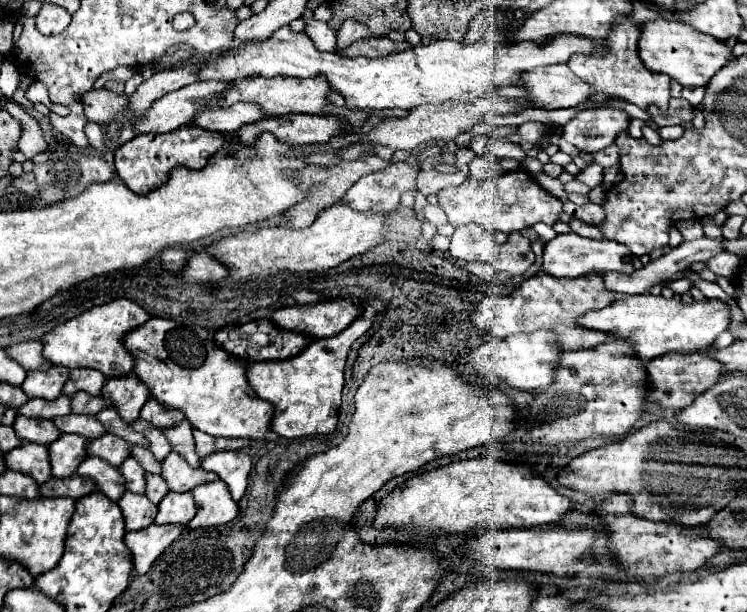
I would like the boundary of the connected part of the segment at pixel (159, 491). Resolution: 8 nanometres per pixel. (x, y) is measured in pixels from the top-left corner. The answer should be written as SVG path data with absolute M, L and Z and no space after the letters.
M147 475L147 491L145 491L145 495L157 505L161 499L163 499L163 495L169 491L169 487L167 487L167 483L161 479L161 475Z

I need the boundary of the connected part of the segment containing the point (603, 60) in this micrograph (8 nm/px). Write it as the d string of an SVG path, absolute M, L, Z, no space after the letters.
M617 19L613 23L613 31L609 37L615 37L615 47L609 49L605 57L593 57L593 55L573 55L569 59L569 69L577 73L585 83L589 83L595 91L605 93L607 97L619 97L627 103L633 103L641 109L657 107L661 113L669 107L669 77L661 73L651 73L643 67L639 55L637 55L637 39L639 39L639 23L631 19Z

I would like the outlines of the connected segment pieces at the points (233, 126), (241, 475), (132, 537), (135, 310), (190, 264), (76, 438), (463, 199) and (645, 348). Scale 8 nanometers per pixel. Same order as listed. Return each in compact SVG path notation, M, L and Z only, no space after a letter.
M235 103L231 107L215 107L205 109L195 117L195 125L209 131L239 131L249 123L257 123L265 119L265 111L257 107L257 103Z
M221 451L203 459L201 467L217 473L219 479L227 483L231 497L239 501L247 489L247 479L249 479L253 461L243 451Z
M149 525L141 531L129 531L125 543L133 553L137 575L145 575L153 561L181 535L181 525Z
M113 299L105 305L93 307L61 325L57 325L51 333L47 333L43 341L43 355L53 365L63 365L67 369L75 367L91 367L101 371L105 377L121 377L133 371L133 355L123 347L123 337L131 329L147 323L151 315L129 299Z
M207 251L193 253L187 259L187 265L183 269L183 277L189 283L213 283L229 275L229 267L225 267L221 261L211 259Z
M61 435L49 445L49 459L53 475L63 479L71 477L79 463L87 457L87 439L83 435Z
M511 171L503 173L499 177L487 179L487 181L475 181L467 179L459 187L449 187L439 193L439 205L449 217L449 223L453 227L465 225L465 223L479 223L489 233L503 231L513 233L519 229L533 227L535 223L555 225L559 221L561 213L561 201L557 201L553 195L549 195L545 189L541 189L535 181L535 177L527 171Z
M651 293L619 295L611 305L599 311L589 311L581 319L577 319L577 323L589 329L607 331L617 337L633 341L637 357L647 361L647 359L655 359L657 355L665 355L671 351L691 353L691 351L709 347L719 333L729 329L731 307L729 303L719 301L719 299L705 299L705 301L695 299L691 303L685 303L677 295L671 299L665 299L663 295L655 297Z

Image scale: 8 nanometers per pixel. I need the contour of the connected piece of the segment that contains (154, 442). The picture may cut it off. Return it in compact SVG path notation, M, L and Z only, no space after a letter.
M137 419L137 421L133 423L133 429L139 431L139 433L143 433L143 435L149 439L149 451L155 455L157 461L163 461L163 459L171 453L171 445L169 445L169 441L165 439L165 435L163 435L161 429L153 427L151 423L145 423L143 419Z

